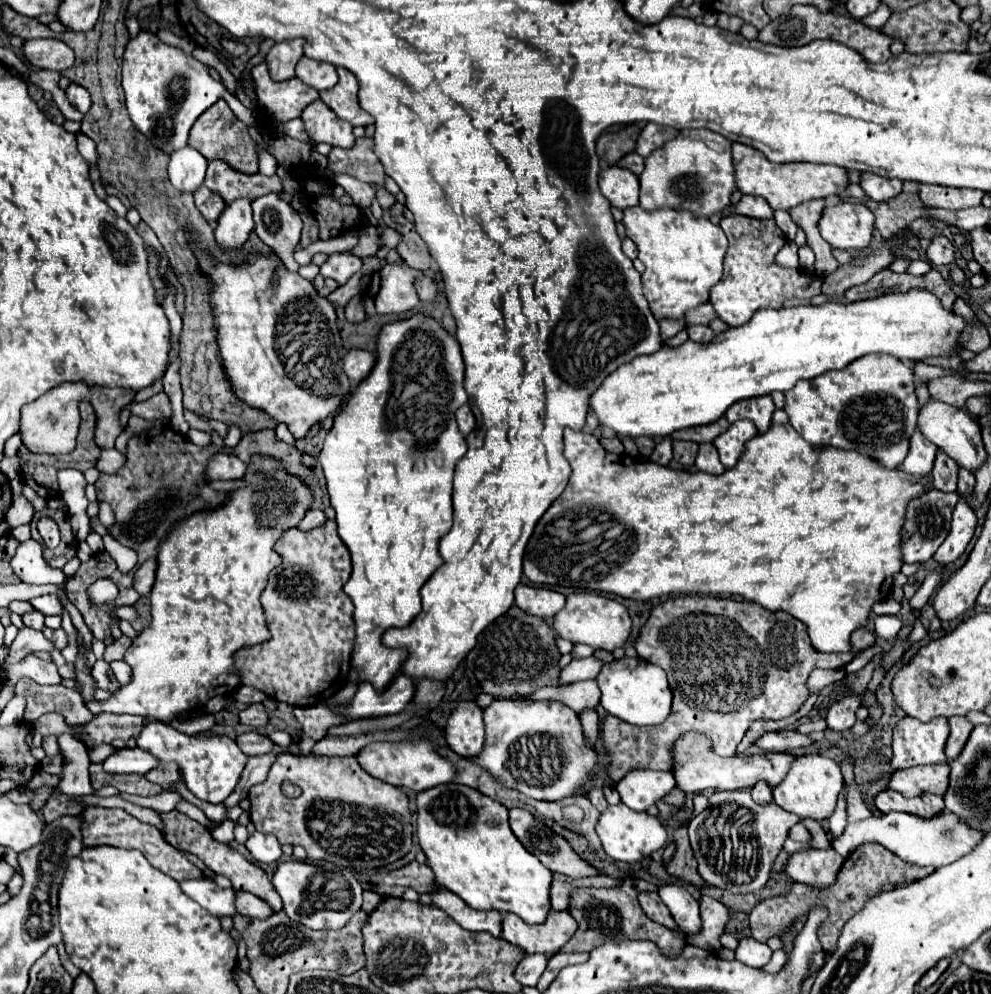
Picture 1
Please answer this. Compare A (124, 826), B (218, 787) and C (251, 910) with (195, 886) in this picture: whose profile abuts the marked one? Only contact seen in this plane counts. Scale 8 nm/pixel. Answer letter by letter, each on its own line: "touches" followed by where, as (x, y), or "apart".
A: touches (191, 878)
B: apart
C: touches (234, 902)

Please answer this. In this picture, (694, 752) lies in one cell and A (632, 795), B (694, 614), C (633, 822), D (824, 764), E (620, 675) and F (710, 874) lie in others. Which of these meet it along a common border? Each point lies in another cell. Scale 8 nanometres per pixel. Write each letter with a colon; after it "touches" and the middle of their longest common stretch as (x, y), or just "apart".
A: touches (674, 778)
B: touches (703, 734)
C: apart
D: touches (786, 772)
E: apart
F: touches (733, 790)

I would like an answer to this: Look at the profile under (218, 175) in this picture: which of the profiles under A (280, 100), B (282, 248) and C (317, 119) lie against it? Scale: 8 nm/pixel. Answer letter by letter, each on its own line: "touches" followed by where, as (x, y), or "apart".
A: apart
B: touches (267, 193)
C: apart

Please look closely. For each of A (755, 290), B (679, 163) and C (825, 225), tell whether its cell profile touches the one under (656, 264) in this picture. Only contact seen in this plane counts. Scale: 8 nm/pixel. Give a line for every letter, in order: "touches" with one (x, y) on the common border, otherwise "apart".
A: touches (723, 261)
B: touches (675, 208)
C: apart

